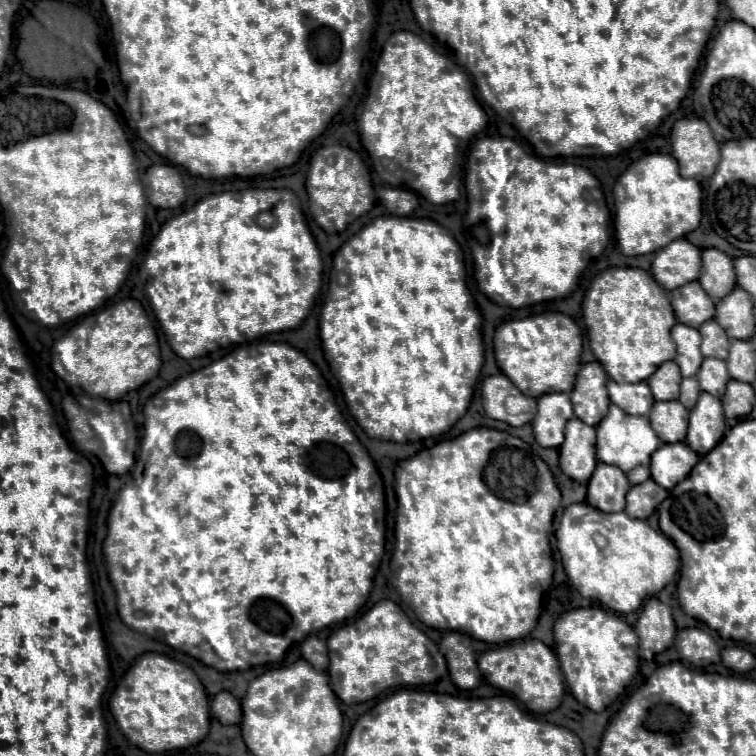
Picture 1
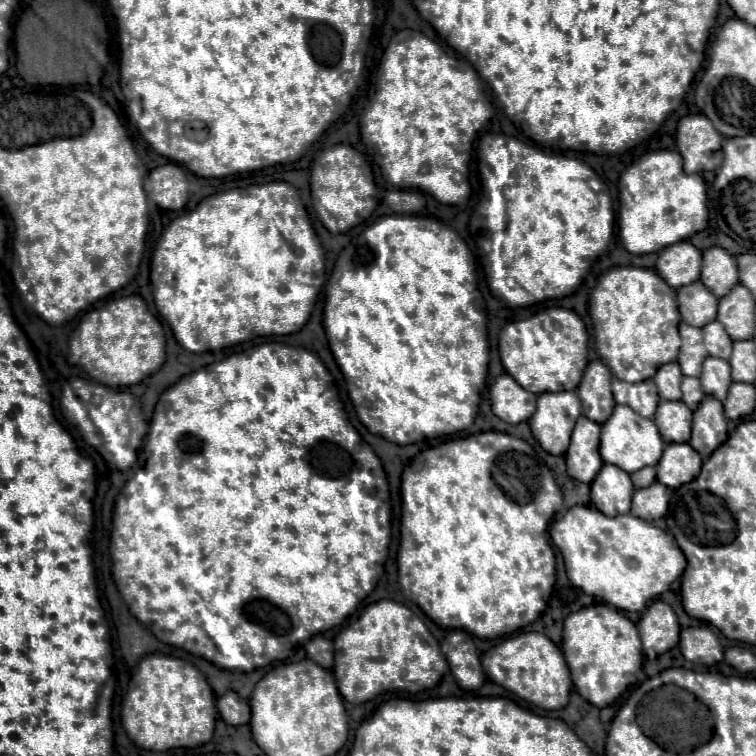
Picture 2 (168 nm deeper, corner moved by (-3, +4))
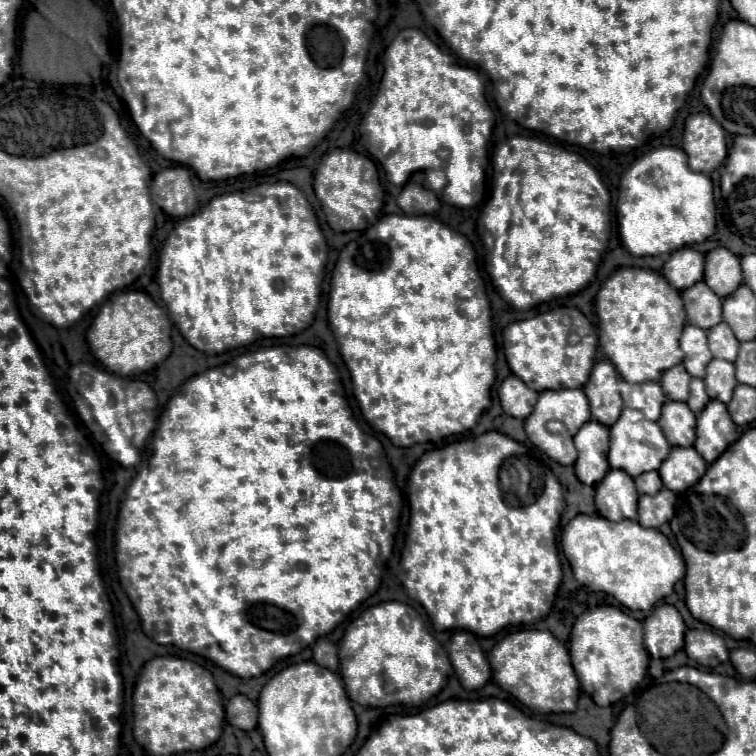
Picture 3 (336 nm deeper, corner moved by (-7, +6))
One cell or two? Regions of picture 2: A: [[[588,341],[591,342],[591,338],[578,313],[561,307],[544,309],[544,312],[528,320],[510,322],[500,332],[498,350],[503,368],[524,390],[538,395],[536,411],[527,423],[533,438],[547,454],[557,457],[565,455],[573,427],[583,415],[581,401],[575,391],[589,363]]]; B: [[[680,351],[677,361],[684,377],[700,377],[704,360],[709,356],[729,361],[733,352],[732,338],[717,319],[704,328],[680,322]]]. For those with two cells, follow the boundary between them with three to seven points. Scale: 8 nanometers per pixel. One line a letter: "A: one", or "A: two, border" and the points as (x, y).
A: two, border (574, 391), (561, 390), (543, 392), (538, 395)
B: two, border (701, 328), (703, 346), (709, 355)

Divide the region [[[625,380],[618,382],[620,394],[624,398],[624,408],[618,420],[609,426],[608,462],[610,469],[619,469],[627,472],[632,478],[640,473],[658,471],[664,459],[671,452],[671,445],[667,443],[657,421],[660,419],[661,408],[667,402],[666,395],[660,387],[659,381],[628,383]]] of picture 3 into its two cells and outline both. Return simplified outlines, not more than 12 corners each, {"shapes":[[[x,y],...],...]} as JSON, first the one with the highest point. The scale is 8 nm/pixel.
{"shapes":[[[659,381],[618,382],[628,408],[658,421],[667,402]],[[624,408],[609,426],[610,469],[658,471],[670,452],[657,421]]]}

